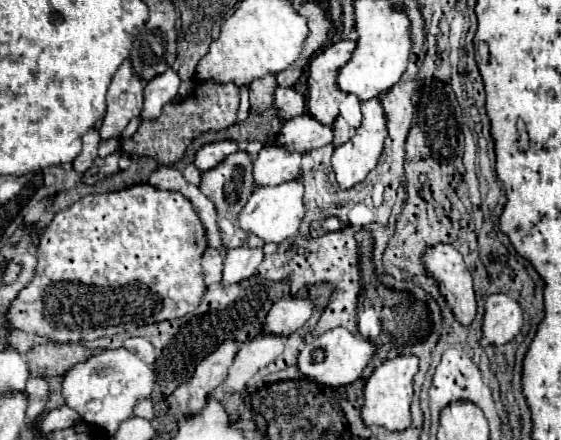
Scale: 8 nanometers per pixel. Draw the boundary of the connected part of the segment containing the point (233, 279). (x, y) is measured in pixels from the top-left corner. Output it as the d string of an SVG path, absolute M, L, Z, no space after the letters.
M248 247L228 249L224 257L224 271L220 285L230 287L252 277L262 259L264 259L262 249L248 249Z

